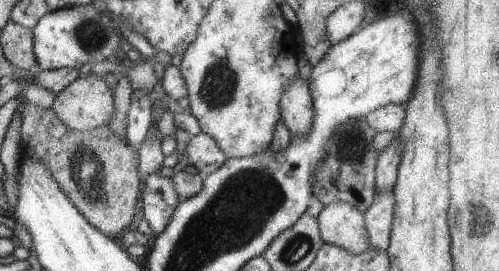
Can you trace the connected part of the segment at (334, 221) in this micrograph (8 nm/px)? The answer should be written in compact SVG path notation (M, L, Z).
M331 201L317 216L325 243L337 245L353 254L371 249L364 215L347 201Z

